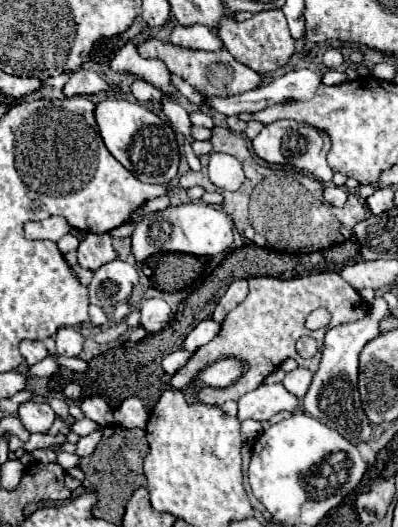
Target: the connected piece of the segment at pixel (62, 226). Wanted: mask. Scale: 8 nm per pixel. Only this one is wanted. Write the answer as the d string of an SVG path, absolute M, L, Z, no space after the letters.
M51 216L47 220L41 220L37 224L27 224L25 226L25 238L29 240L53 240L57 242L61 236L69 234L73 226L61 218L61 216Z

